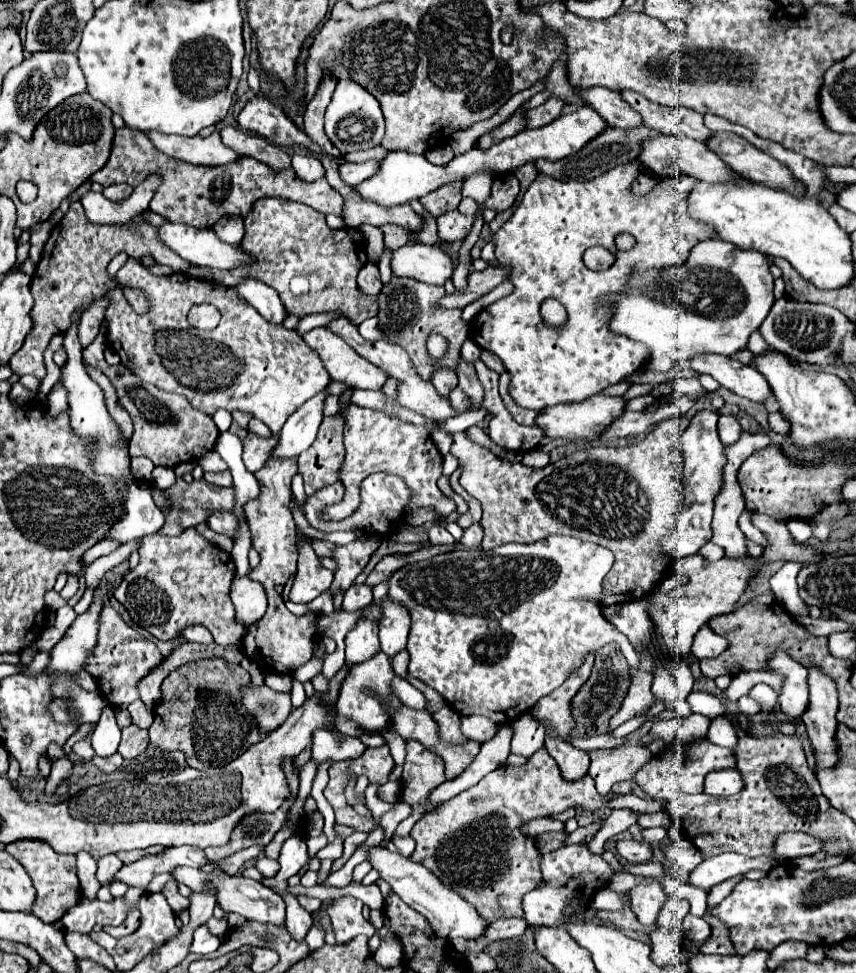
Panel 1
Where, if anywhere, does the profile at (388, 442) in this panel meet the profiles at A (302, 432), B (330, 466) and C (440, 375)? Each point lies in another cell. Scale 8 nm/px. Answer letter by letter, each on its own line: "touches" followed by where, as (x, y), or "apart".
A: touches (324, 405)
B: touches (342, 440)
C: apart

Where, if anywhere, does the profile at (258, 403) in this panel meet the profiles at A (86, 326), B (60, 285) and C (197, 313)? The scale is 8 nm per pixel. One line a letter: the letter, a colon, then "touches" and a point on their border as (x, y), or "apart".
A: touches (108, 306)
B: touches (115, 287)
C: touches (200, 305)

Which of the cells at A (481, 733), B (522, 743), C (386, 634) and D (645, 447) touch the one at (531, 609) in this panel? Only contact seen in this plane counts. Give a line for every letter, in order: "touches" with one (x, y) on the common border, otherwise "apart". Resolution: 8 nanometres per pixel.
A: touches (478, 715)
B: touches (519, 717)
C: touches (409, 614)
D: touches (569, 536)

